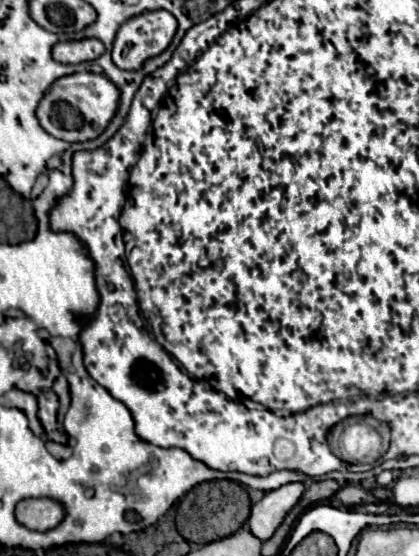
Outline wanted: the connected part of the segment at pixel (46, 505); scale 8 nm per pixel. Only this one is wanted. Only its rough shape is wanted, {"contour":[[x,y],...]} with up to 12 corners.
{"contour":[[24,499],[16,519],[28,529],[54,529],[66,511],[56,499]]}

